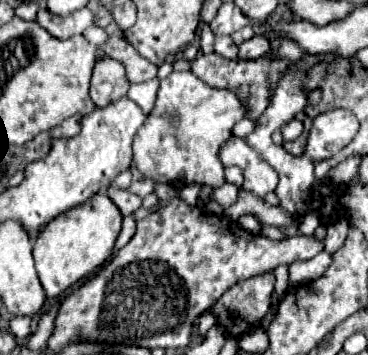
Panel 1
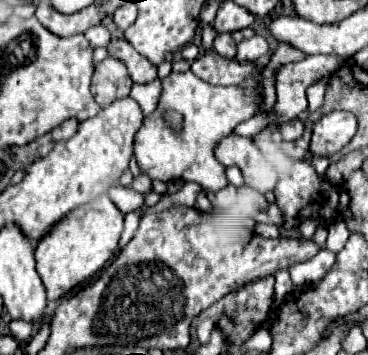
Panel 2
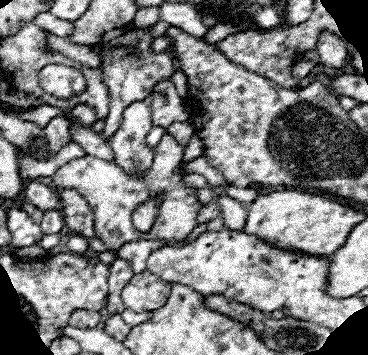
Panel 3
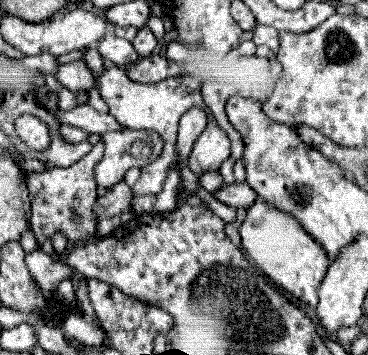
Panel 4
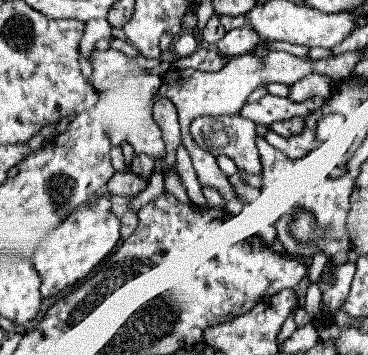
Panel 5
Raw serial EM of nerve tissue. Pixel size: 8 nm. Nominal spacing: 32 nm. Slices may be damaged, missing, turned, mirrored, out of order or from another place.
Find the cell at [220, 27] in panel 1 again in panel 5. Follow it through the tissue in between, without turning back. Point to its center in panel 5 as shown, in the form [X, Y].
[224, 2]

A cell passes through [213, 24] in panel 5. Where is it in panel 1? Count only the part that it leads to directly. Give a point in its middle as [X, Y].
[224, 46]

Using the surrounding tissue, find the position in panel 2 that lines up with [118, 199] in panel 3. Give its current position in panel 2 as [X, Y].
[204, 111]

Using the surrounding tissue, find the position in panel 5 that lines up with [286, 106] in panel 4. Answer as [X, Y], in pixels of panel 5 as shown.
[74, 98]

